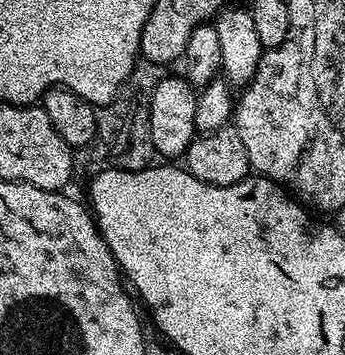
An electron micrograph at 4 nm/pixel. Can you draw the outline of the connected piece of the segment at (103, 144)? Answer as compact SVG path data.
M150 63L136 64L127 77L127 82L117 91L117 95L98 110L99 118L93 150L95 149L96 159L103 161L99 163L106 168L124 169L132 173L138 169L148 168L152 164L153 150L149 131L149 111L153 91L157 91L157 83L161 83L164 76L164 66Z

